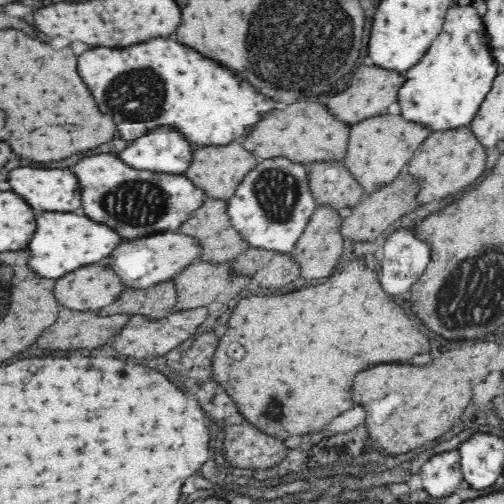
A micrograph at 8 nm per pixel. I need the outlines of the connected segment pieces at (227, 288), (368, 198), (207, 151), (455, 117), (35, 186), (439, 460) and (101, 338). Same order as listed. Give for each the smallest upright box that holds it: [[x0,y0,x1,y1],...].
[[173,260,238,311],[339,180,416,242],[186,144,256,198],[398,6,496,132],[8,168,80,212],[420,451,463,498],[52,310,130,350]]

